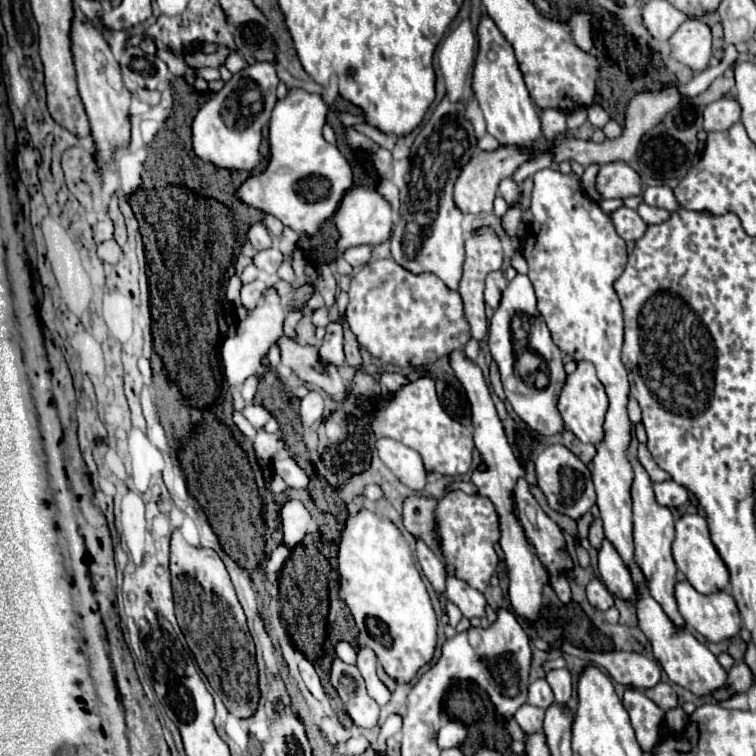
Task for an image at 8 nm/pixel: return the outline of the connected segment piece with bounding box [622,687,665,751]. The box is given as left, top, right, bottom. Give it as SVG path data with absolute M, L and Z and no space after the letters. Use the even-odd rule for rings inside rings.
M633 687L625 689L622 702L629 713L629 719L631 719L631 725L635 729L641 749L651 751L659 739L665 711Z

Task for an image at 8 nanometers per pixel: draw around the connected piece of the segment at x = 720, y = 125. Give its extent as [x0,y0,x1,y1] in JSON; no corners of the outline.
[703,99,741,133]

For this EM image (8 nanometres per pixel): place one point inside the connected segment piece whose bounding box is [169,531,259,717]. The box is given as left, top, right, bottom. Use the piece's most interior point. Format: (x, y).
(213, 623)

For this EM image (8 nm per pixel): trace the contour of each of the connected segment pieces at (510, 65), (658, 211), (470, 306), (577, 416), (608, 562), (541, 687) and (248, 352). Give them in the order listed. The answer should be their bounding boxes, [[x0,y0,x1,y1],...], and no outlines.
[[471,13,541,145],[637,203,671,225],[459,229,503,345],[557,361,607,445],[599,539,635,603],[527,679,553,709],[221,288,287,385]]

